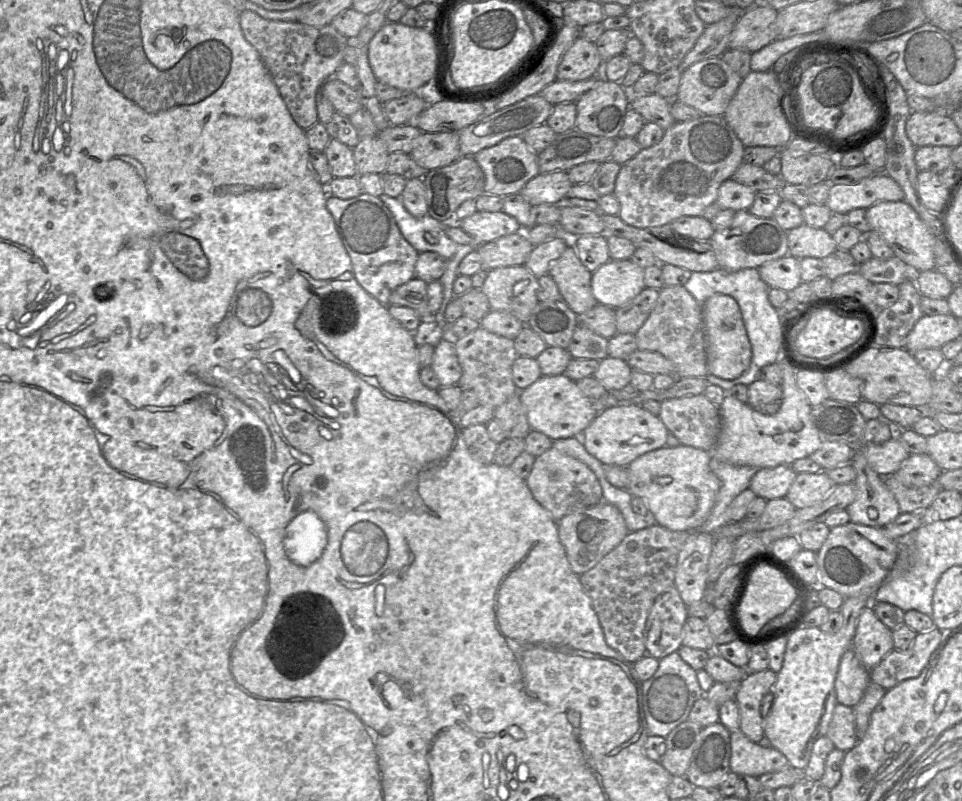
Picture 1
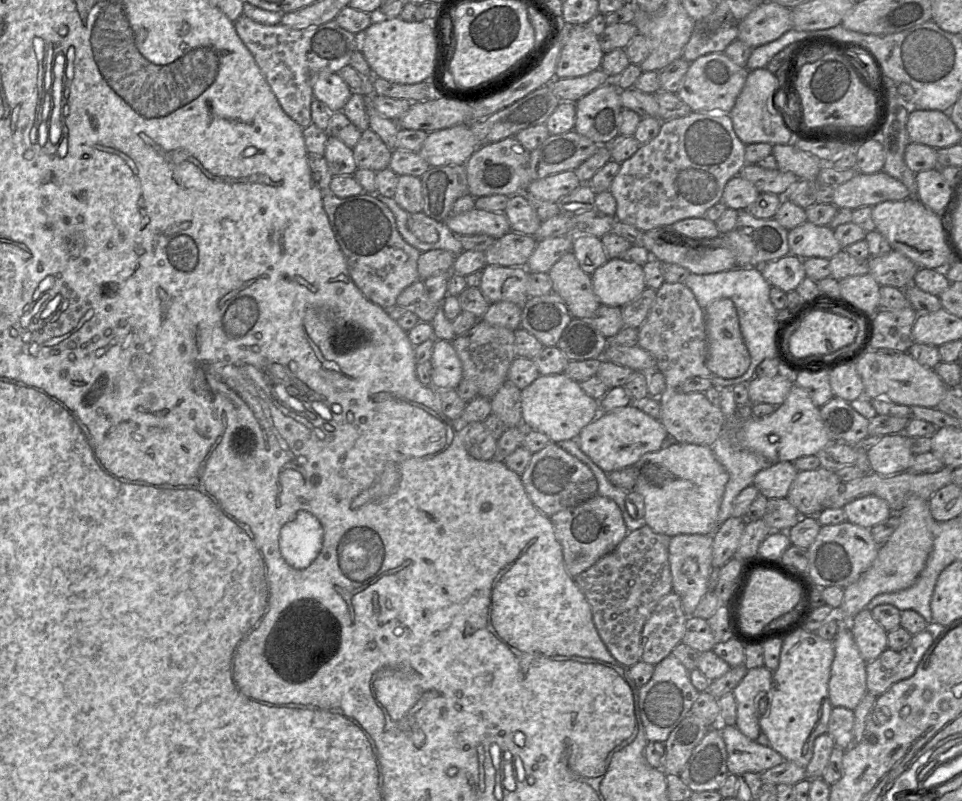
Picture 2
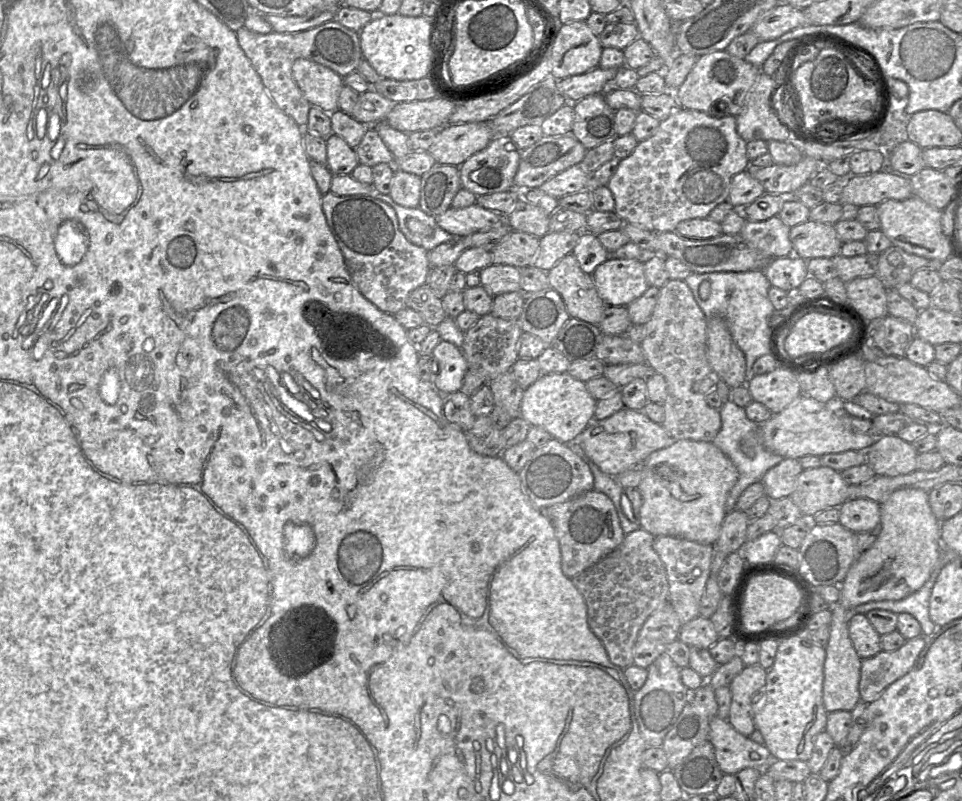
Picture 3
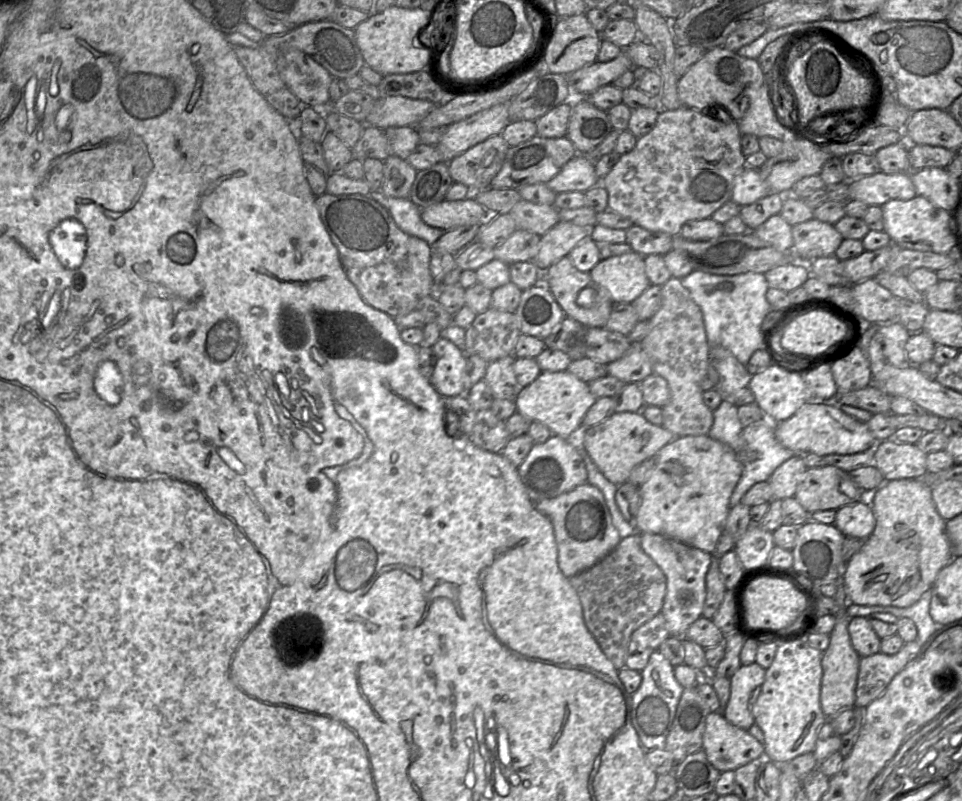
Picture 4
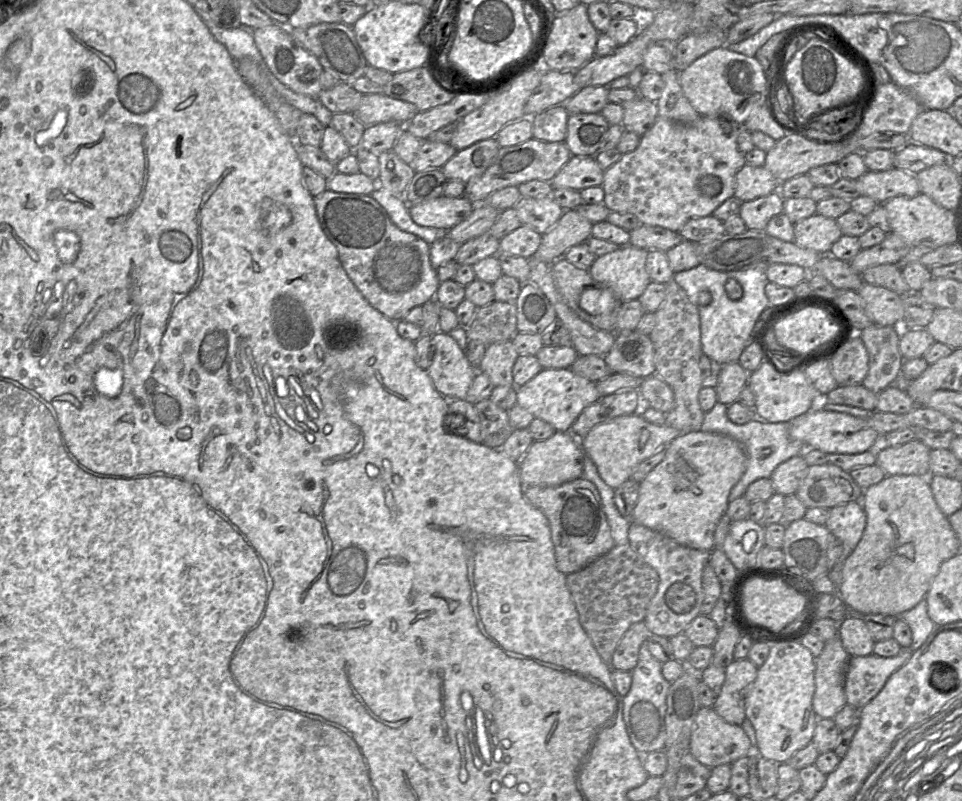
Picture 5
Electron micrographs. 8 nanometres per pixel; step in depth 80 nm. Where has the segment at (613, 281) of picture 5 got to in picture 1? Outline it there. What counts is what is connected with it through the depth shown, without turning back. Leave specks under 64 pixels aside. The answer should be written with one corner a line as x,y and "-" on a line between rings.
610,260
592,273
591,288
598,304
617,309
645,287
644,269
629,260

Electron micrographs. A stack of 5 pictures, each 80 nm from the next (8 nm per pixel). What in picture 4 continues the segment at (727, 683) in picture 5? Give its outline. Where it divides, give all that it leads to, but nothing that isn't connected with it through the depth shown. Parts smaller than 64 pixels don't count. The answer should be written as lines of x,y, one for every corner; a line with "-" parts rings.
753,662
741,665
730,680
730,696
721,712
731,724
748,730
754,724
751,692
762,685
765,669

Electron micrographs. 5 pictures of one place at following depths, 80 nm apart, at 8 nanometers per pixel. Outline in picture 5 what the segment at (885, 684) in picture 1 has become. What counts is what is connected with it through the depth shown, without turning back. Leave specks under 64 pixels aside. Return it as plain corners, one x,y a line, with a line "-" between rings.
902,649
894,657
875,654
850,657
844,681
846,704
862,709
883,689
889,677
908,661
912,652

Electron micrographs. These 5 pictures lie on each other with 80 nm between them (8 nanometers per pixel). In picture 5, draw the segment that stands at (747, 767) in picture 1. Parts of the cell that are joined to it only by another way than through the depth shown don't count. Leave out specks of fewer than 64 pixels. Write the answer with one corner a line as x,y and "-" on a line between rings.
702,707
693,724
689,753
703,765
714,768
751,755
754,749
740,725
725,721
713,708

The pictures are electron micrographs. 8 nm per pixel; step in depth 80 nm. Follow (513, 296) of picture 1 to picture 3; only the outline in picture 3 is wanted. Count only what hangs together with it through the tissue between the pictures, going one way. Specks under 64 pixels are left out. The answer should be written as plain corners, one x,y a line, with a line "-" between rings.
491,263
480,270
481,286
495,297
507,292
521,291
520,269
512,265

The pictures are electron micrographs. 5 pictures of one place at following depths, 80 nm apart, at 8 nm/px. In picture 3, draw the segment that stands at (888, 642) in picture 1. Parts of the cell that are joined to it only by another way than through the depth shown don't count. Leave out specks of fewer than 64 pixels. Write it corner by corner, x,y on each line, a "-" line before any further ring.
852,612
849,616
849,636
861,659
867,659
879,653
881,635
875,630
866,614

